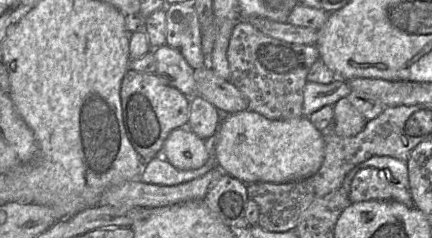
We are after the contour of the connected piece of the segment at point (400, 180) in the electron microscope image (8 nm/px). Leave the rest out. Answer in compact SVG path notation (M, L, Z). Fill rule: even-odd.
M373 156L364 162L357 164L346 174L340 187L342 187L349 194L351 182L354 176L358 171L368 167L384 170L388 180L390 177L395 186L409 190L407 163L390 156Z

